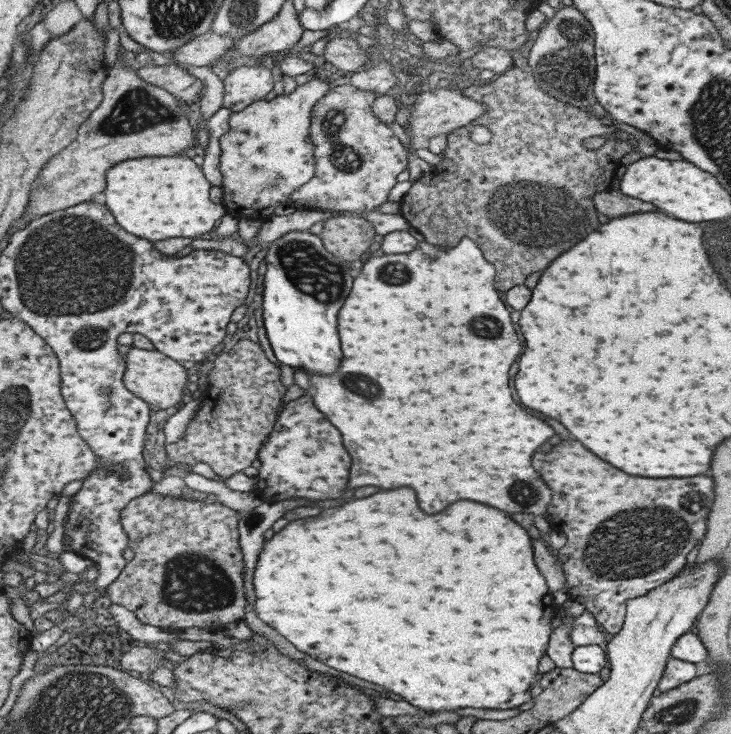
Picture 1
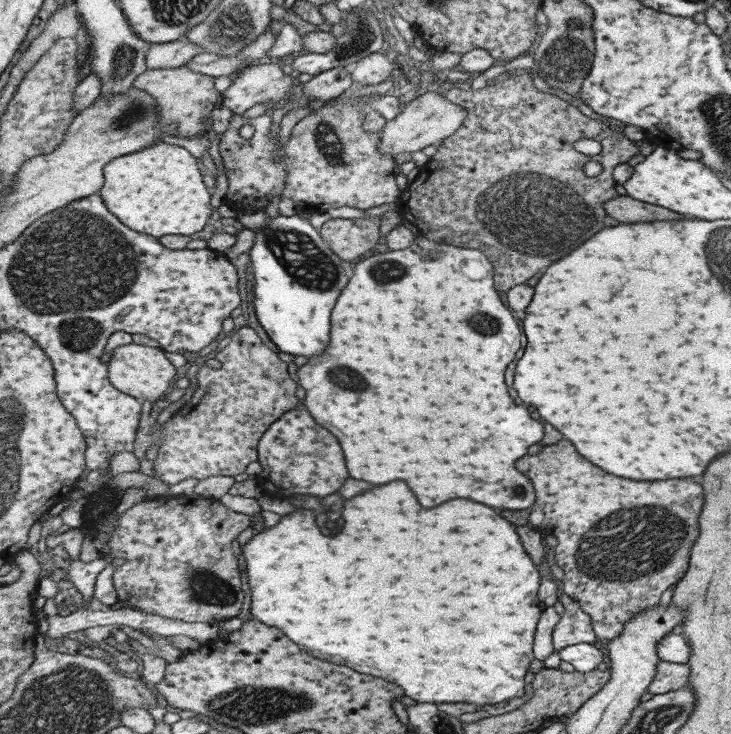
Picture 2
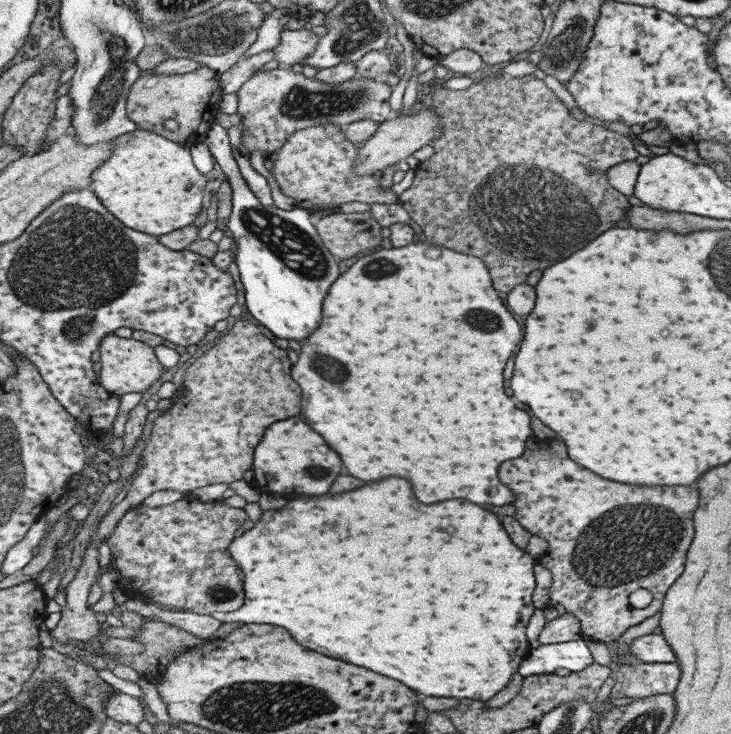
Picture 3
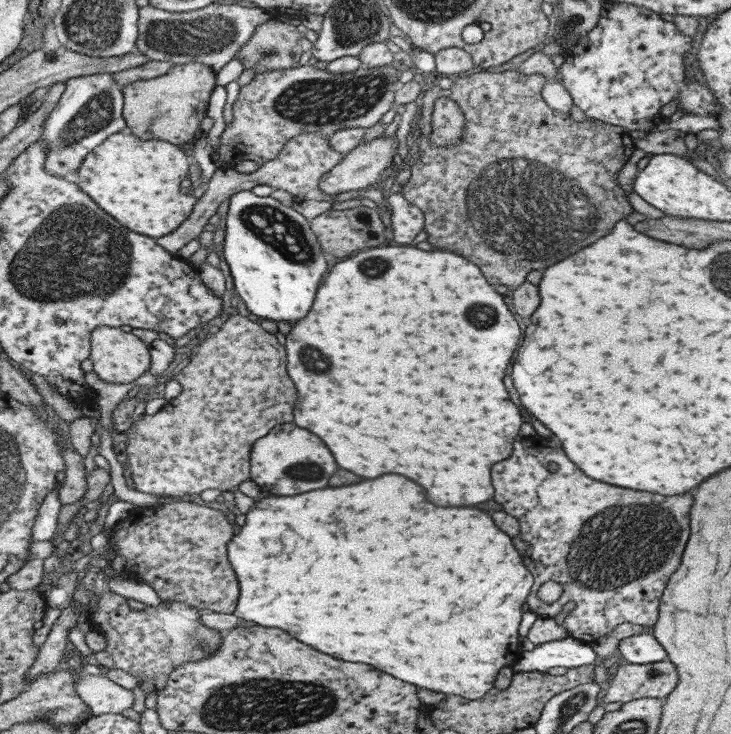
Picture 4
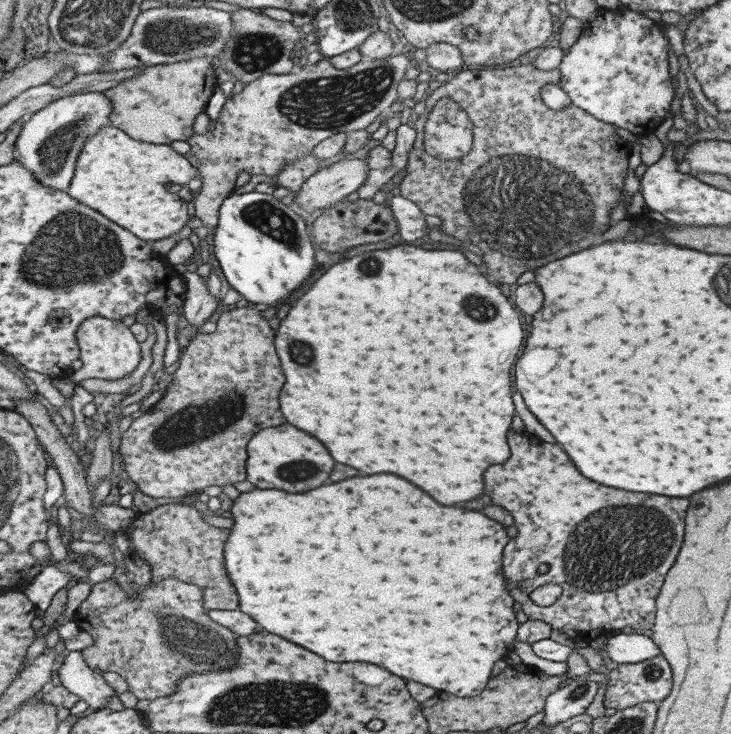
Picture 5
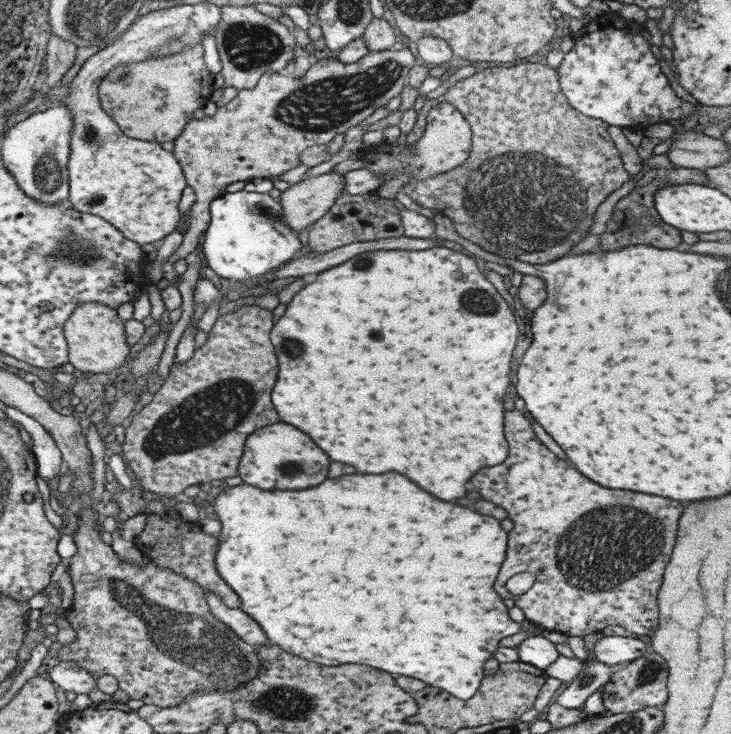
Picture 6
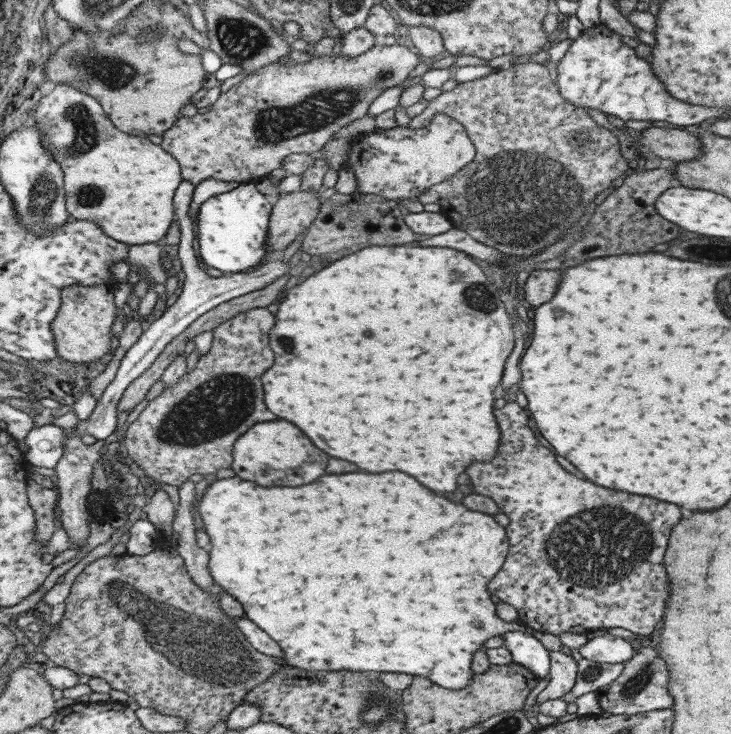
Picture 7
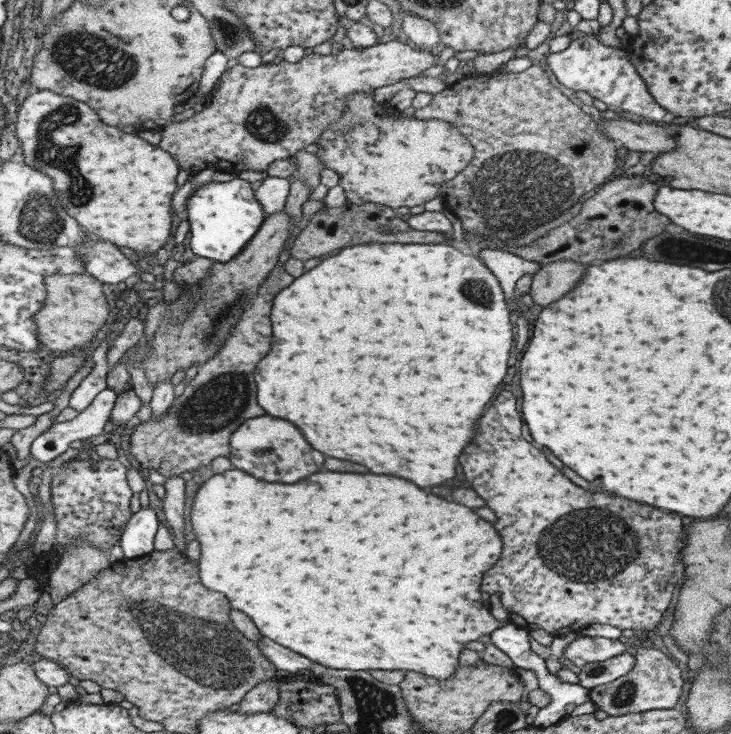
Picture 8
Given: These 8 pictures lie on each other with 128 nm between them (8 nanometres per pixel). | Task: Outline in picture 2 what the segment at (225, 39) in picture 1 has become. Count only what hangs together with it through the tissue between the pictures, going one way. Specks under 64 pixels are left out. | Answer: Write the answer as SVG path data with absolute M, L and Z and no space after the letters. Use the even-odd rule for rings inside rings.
M183 38L166 43L151 43L144 54L144 65L147 69L183 67L191 57L201 52L202 48Z

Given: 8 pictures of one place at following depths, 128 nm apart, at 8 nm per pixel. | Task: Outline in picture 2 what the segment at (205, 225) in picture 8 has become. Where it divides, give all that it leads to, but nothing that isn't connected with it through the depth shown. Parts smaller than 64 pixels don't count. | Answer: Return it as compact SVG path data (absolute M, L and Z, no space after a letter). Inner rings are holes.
M263 208L253 210L236 210L235 220L253 233L253 246L249 252L251 276L253 276L253 310L257 321L266 332L269 340L281 351L293 356L315 356L323 352L329 338L329 310L335 304L339 290L345 286L351 268L349 262L341 260L331 253L328 245L311 227L309 221L299 213L293 216L267 218Z

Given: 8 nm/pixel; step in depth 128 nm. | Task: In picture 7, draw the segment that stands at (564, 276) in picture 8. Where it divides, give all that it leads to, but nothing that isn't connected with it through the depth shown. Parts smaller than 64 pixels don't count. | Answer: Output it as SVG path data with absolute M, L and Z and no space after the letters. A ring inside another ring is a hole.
M559 269L535 270L525 275L524 300L531 306L539 306L547 302L559 284Z

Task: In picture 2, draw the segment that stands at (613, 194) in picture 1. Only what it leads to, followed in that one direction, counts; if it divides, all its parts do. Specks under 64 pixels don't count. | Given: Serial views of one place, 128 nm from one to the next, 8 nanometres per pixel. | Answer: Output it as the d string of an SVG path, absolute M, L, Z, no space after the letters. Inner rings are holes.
M616 195L611 200L603 203L603 209L607 216L615 218L617 222L631 224L631 222L651 222L651 220L675 220L683 218L677 212L671 212L667 208L659 208L653 204L643 204L639 200L633 200L629 196Z

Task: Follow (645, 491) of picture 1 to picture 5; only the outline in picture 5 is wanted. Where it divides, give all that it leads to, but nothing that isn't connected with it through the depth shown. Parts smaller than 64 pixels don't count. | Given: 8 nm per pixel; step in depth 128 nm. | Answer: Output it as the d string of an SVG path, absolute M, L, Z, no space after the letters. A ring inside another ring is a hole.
M507 430L507 444L511 456L503 464L495 464L485 470L483 492L491 498L495 506L503 506L509 512L516 528L515 536L507 542L501 556L501 572L507 592L513 592L513 582L517 582L519 578L531 582L526 589L521 590L521 594L513 596L513 600L519 602L516 607L523 610L529 620L544 622L552 629L567 634L572 641L588 642L600 636L603 630L618 630L625 626L650 629L654 623L656 596L663 584L665 572L671 568L681 544L687 500L671 500L667 496L643 496L639 492L623 492L617 488L595 484L575 470L575 466L559 446L541 442L529 434ZM539 564L548 566L547 571L541 575L535 573ZM548 582L558 584L561 594L553 604L537 606L531 602L529 593Z

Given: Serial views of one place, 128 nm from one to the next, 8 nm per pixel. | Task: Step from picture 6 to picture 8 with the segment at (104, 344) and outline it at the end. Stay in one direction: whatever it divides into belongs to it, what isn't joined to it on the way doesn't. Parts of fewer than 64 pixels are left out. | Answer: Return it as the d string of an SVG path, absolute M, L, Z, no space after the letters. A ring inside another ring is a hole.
M90 274L49 275L42 280L46 300L39 312L31 315L36 326L37 340L50 351L65 352L88 346L100 326L103 326L108 313L106 286Z

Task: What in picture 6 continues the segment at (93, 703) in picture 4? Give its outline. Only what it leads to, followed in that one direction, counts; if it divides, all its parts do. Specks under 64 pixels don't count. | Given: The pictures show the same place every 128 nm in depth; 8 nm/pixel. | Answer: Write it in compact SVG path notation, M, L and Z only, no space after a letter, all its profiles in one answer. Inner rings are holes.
M73 661L60 662L49 670L49 680L57 689L87 695L95 687L91 674Z

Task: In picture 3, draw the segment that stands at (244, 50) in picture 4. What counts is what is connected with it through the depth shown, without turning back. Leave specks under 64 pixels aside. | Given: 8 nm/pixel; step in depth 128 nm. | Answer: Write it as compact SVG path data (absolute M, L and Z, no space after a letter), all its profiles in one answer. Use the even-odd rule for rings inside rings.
M309 27L298 30L282 29L278 44L272 48L272 59L280 67L291 67L292 64L301 63L303 59L313 52L319 37L312 33Z

